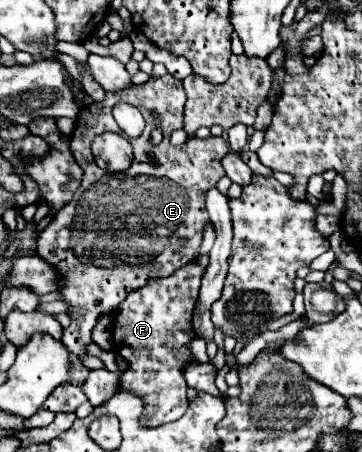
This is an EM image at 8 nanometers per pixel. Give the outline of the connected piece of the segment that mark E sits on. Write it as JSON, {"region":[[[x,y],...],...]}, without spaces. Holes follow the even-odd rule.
{"region":[[[168,73],[162,79],[150,79],[146,87],[142,85],[142,87],[128,87],[118,92],[107,91],[102,105],[100,102],[93,102],[78,113],[76,131],[72,133],[70,147],[76,161],[84,169],[84,181],[80,189],[74,193],[72,203],[66,205],[54,217],[54,221],[38,235],[36,243],[38,257],[42,257],[46,263],[52,263],[52,267],[60,275],[58,291],[62,293],[62,301],[70,307],[68,309],[70,327],[64,329],[62,343],[70,353],[72,371],[68,383],[52,391],[52,397],[48,397],[46,407],[64,407],[64,411],[76,411],[76,407],[86,401],[86,395],[82,393],[82,383],[88,377],[90,369],[82,365],[80,357],[86,353],[84,345],[92,341],[90,333],[98,321],[98,315],[104,311],[114,311],[116,305],[120,305],[120,301],[124,301],[124,297],[132,289],[140,289],[140,285],[144,285],[148,279],[172,275],[182,265],[196,261],[200,253],[202,229],[204,221],[208,221],[204,197],[206,191],[214,187],[214,183],[206,181],[212,175],[216,177],[216,183],[220,177],[224,177],[220,161],[226,153],[230,153],[230,147],[221,136],[212,135],[206,139],[193,137],[188,144],[180,146],[170,145],[170,133],[182,129],[184,125],[184,103],[186,97],[182,81],[178,81]],[[136,93],[148,93],[148,95],[136,95]],[[119,102],[136,105],[146,117],[146,129],[142,137],[128,139],[132,143],[134,155],[128,175],[104,173],[94,163],[90,153],[94,137],[108,131],[120,133],[120,127],[112,117],[113,107]],[[152,113],[156,113],[158,117],[152,117]],[[156,125],[164,129],[164,138],[159,145],[152,145],[150,131]],[[146,151],[152,151],[156,155],[158,167],[148,165]],[[130,175],[142,175],[142,177],[130,177]],[[126,225],[130,227],[130,231],[124,231],[122,237],[120,235],[102,237],[104,233],[119,230],[118,227],[126,229]],[[180,237],[188,239],[186,247],[180,251],[182,257],[178,253],[172,253],[170,249],[170,245],[174,245]]]}

